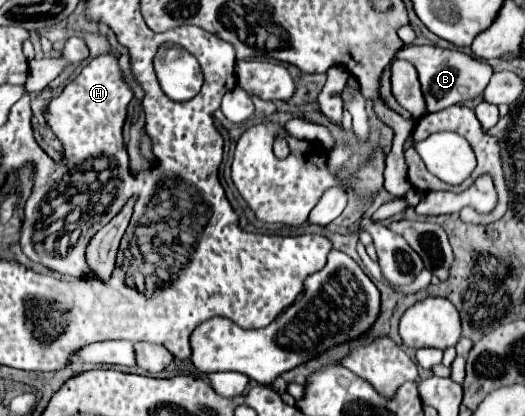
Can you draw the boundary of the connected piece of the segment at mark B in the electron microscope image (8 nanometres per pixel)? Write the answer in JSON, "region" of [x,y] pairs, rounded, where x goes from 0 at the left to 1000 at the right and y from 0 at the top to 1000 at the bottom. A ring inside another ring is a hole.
{"region":[[[825,108],[764,113],[752,127],[752,142],[771,142],[771,147],[787,151],[787,161],[794,166],[802,219],[806,219],[817,272],[829,272],[829,267],[867,252],[867,248],[882,248],[901,233],[912,233],[939,180],[939,166],[928,151],[916,151],[912,142],[901,142],[897,132],[886,132],[870,118],[840,118],[840,113],[825,113]]]}

